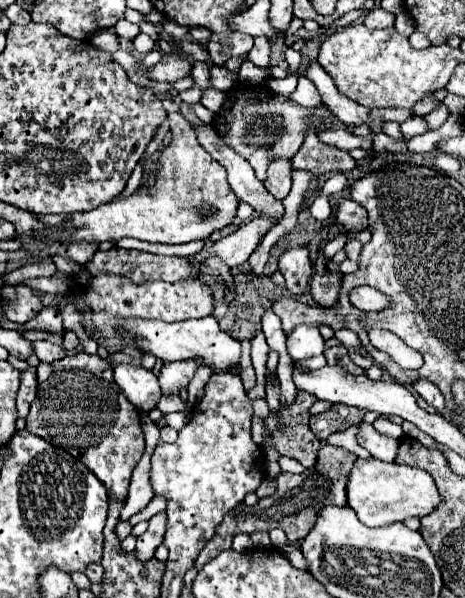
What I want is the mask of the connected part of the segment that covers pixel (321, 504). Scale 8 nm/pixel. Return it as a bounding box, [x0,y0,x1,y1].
[196,444,356,568]

